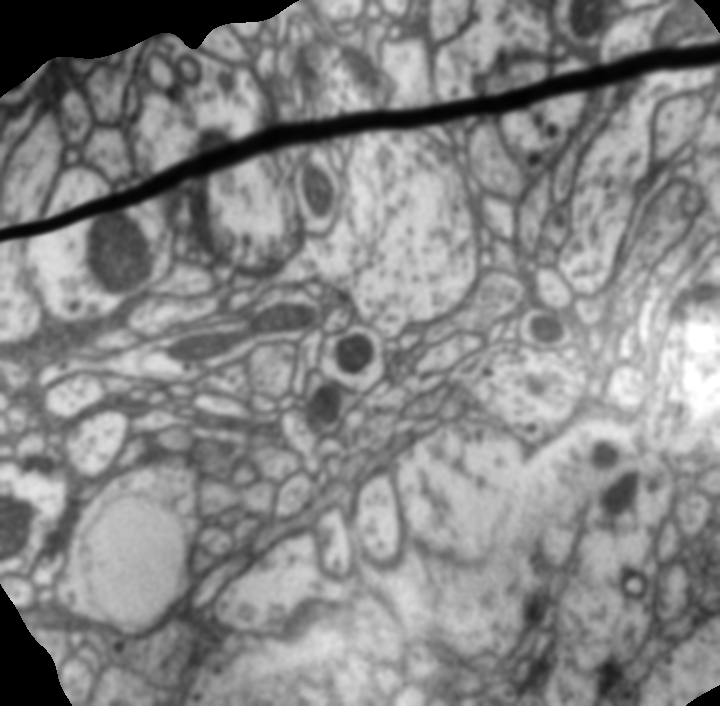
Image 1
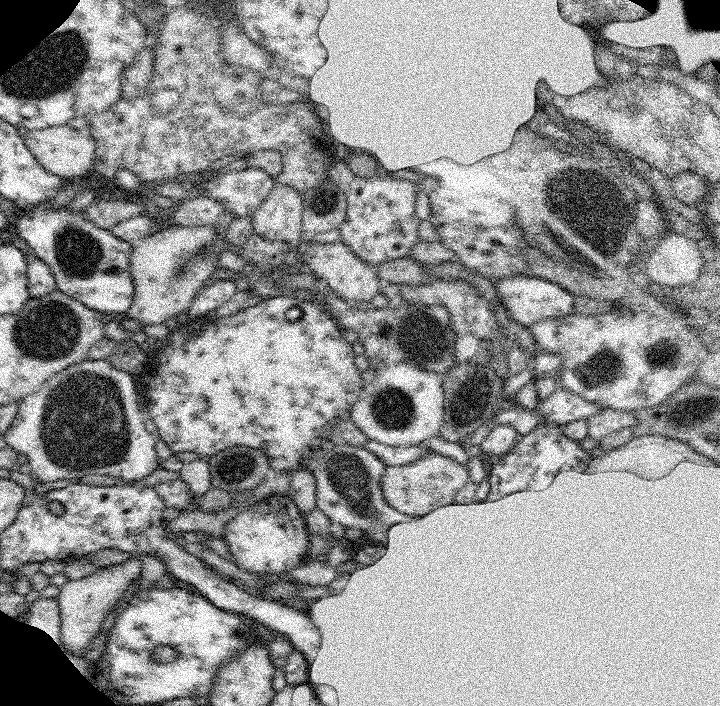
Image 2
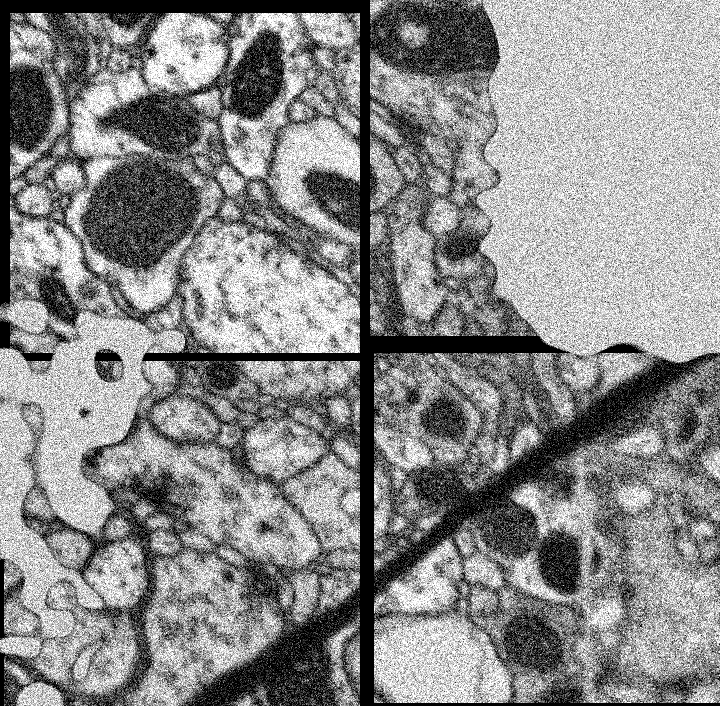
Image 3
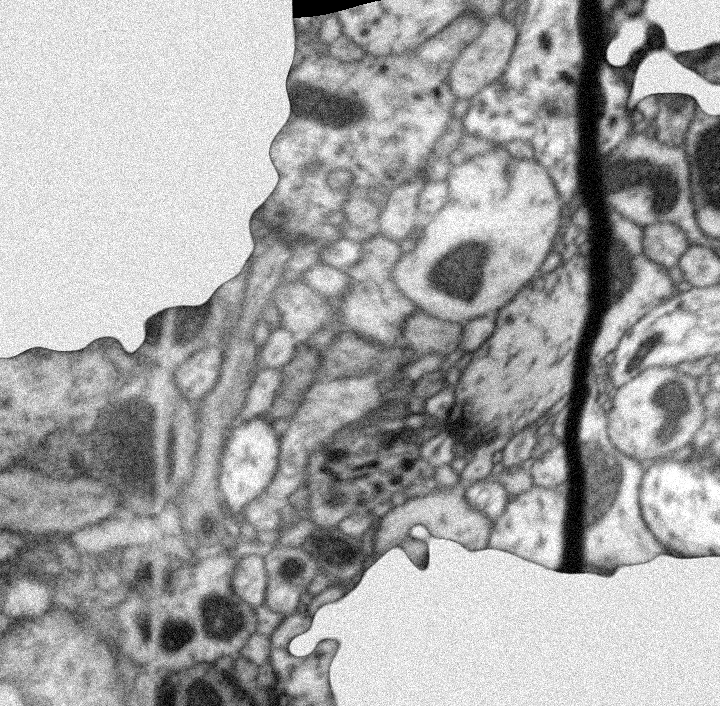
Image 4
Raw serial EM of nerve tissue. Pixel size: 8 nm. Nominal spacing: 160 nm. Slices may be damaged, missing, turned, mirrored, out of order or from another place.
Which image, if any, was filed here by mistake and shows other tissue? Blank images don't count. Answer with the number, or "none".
none

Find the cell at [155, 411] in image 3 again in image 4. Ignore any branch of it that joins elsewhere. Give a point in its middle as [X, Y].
[556, 465]

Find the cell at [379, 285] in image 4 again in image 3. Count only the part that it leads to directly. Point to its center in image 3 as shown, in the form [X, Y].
[419, 288]

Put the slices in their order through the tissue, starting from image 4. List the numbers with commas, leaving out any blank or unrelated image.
4, 3, 2, 1

